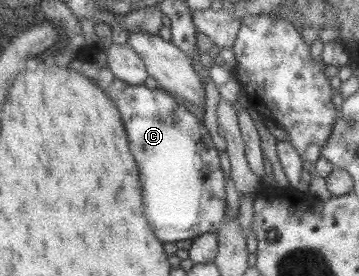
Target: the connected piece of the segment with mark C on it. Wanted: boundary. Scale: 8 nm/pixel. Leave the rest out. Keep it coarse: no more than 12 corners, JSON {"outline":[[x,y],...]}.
{"outline":[[99,46],[69,70],[119,112],[159,241],[216,233],[226,180],[202,122],[116,79]]}

